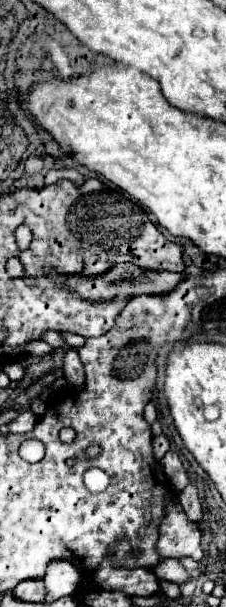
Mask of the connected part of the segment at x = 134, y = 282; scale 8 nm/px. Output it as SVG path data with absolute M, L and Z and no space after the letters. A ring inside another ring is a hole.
M118 264L106 274L94 278L68 276L68 288L76 290L82 298L88 300L108 300L118 294L164 294L170 292L186 274L174 272L150 272L134 264Z

